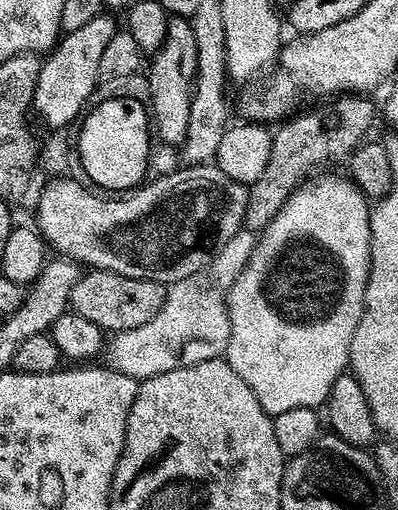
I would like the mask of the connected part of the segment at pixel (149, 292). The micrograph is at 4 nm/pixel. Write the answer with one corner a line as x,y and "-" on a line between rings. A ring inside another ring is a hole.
89,269
74,284
70,306
75,313
86,316
86,320
94,320
101,330
115,332
138,328
146,324
146,320
154,320
162,308
165,293
165,287
159,282
122,276
109,270

